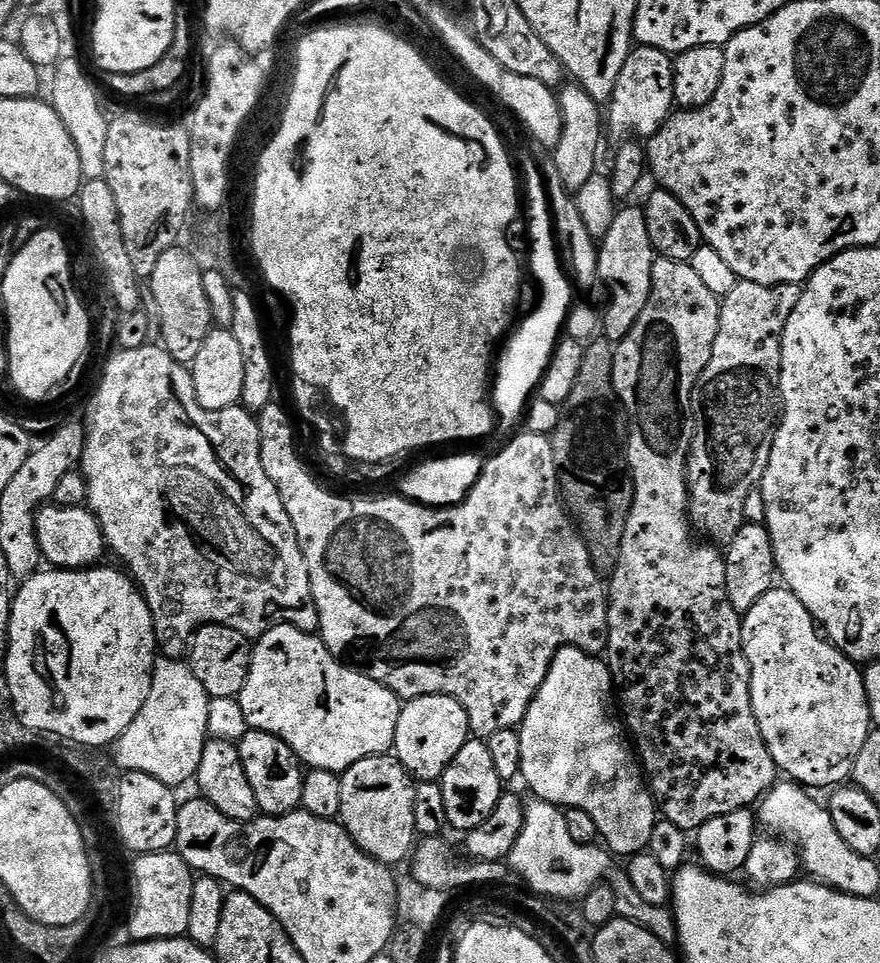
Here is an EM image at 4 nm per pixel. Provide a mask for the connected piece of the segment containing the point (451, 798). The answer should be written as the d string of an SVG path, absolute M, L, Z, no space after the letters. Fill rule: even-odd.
M470 738L465 742L462 750L454 754L454 762L446 766L438 783L442 790L442 798L446 802L448 828L457 828L460 834L467 834L470 830L482 826L482 822L486 822L486 818L494 814L494 806L498 806L502 795L498 770L494 770L487 743L480 738Z

